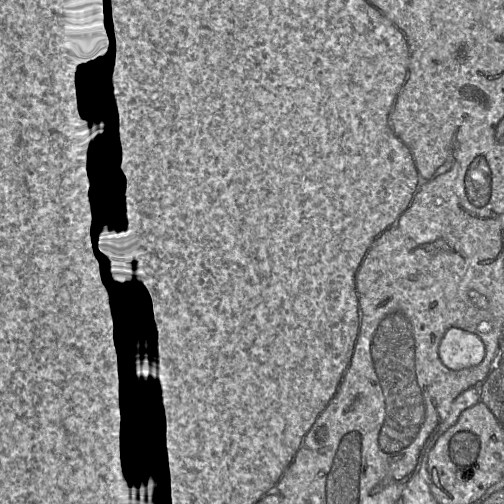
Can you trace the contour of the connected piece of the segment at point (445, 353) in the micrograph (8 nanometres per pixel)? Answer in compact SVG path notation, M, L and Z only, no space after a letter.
M452 327L439 345L439 357L453 370L461 370L480 364L485 357L485 345L476 334Z

